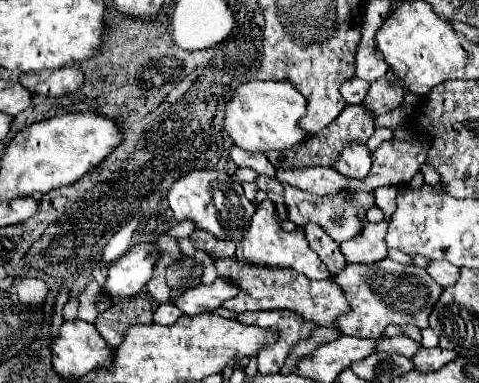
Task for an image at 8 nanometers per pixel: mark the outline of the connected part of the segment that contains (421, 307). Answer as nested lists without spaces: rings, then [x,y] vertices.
[[[389,257],[377,263],[347,263],[333,281],[343,289],[349,301],[349,313],[337,317],[335,327],[343,335],[361,339],[379,339],[387,325],[415,325],[427,329],[429,313],[441,295],[441,287],[425,273],[425,269],[415,265],[403,265],[391,261]]]

